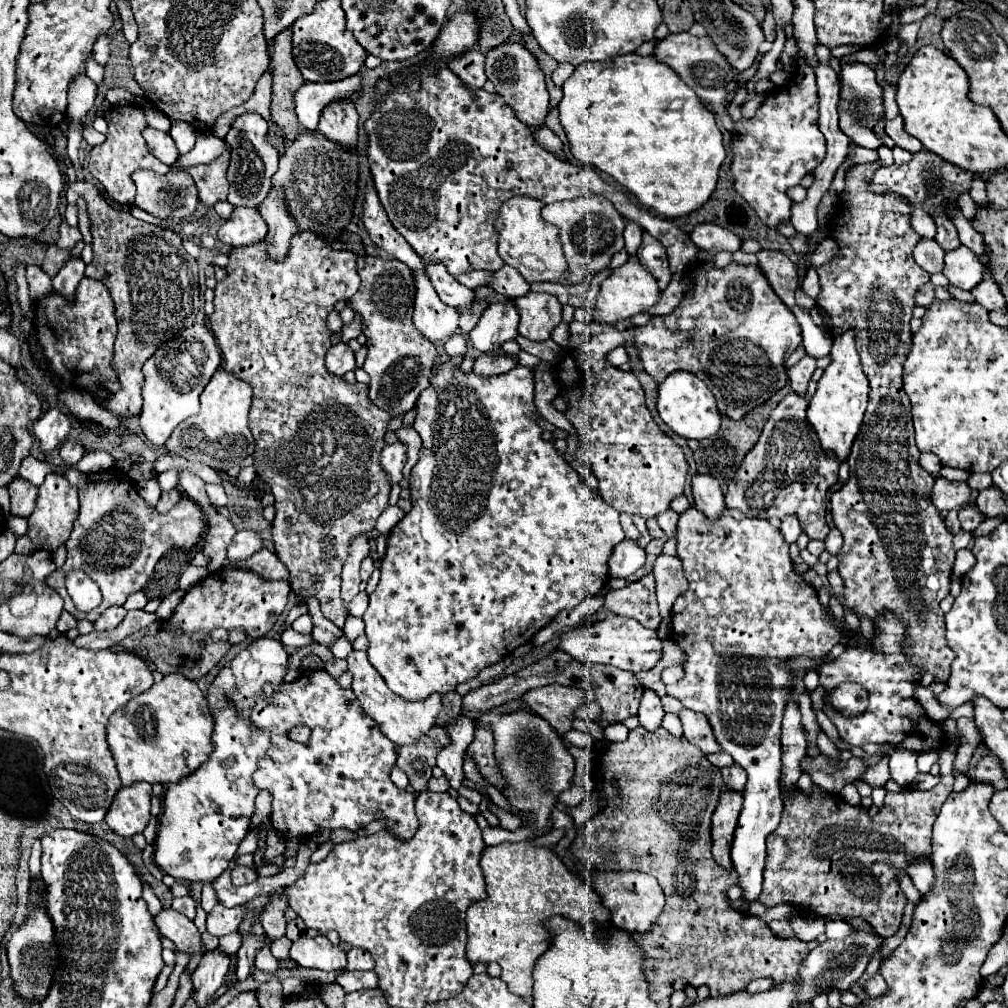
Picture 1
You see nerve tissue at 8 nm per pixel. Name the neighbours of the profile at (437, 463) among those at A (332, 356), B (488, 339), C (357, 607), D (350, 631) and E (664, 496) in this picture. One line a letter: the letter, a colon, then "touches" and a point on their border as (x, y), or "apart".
A: apart
B: apart
C: touches (367, 606)
D: touches (364, 626)
E: touches (608, 503)

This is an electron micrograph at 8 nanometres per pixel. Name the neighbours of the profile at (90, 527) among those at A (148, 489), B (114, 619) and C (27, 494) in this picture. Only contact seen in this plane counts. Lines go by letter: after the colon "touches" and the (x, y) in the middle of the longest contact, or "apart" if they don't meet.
A: touches (143, 498)
B: touches (105, 610)
C: apart

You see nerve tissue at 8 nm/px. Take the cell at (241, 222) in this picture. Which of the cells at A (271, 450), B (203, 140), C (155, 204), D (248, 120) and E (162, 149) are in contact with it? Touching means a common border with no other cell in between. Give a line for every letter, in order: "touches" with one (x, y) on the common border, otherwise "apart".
A: touches (248, 244)
B: apart
C: apart
D: touches (246, 206)
E: apart

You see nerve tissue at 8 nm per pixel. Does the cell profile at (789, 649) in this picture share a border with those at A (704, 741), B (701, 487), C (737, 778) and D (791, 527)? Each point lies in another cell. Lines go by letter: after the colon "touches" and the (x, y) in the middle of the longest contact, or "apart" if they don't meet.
A: touches (709, 724)
B: touches (706, 515)
C: touches (745, 774)
D: touches (783, 537)

